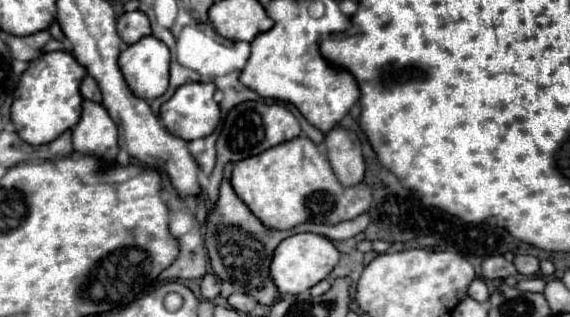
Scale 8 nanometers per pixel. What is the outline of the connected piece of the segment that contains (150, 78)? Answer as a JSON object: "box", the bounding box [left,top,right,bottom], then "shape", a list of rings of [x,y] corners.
{"box":[118,36,170,100],"shape":[[[146,36],[126,46],[118,58],[124,80],[134,96],[154,100],[168,88],[170,50],[154,36]]]}

